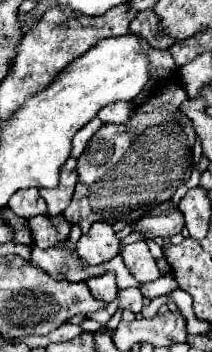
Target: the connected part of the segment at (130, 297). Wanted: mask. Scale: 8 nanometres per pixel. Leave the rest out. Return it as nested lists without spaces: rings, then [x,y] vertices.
[[[125,288],[119,290],[119,308],[123,310],[141,310],[143,308],[143,294],[139,288]]]

